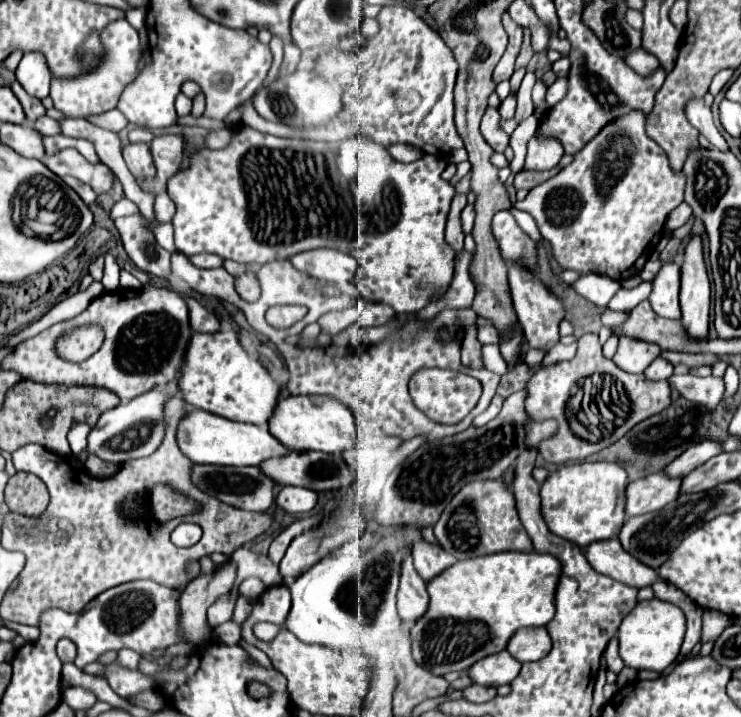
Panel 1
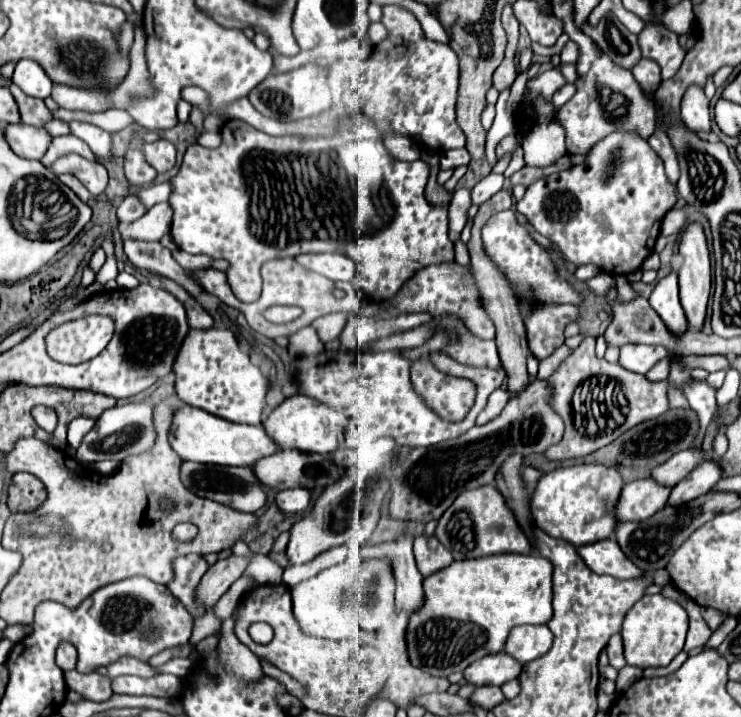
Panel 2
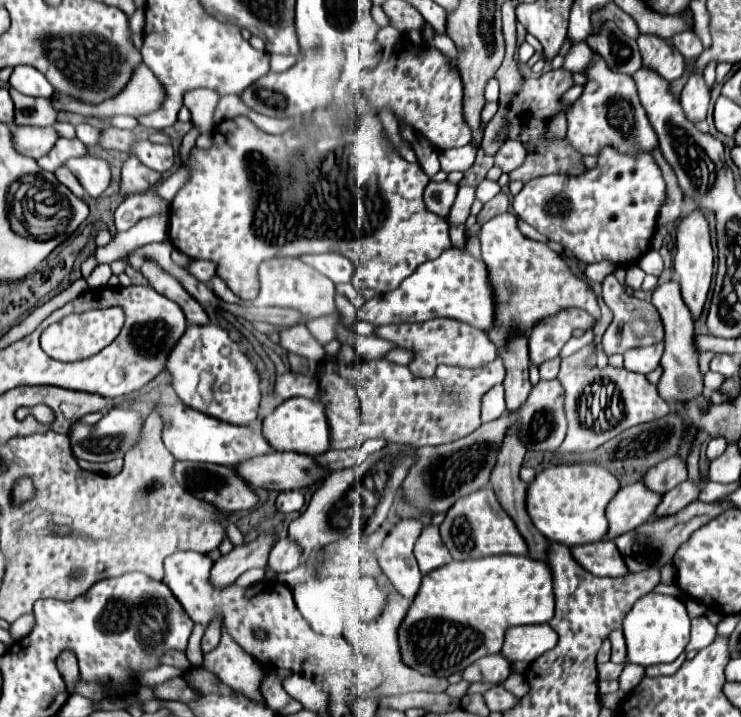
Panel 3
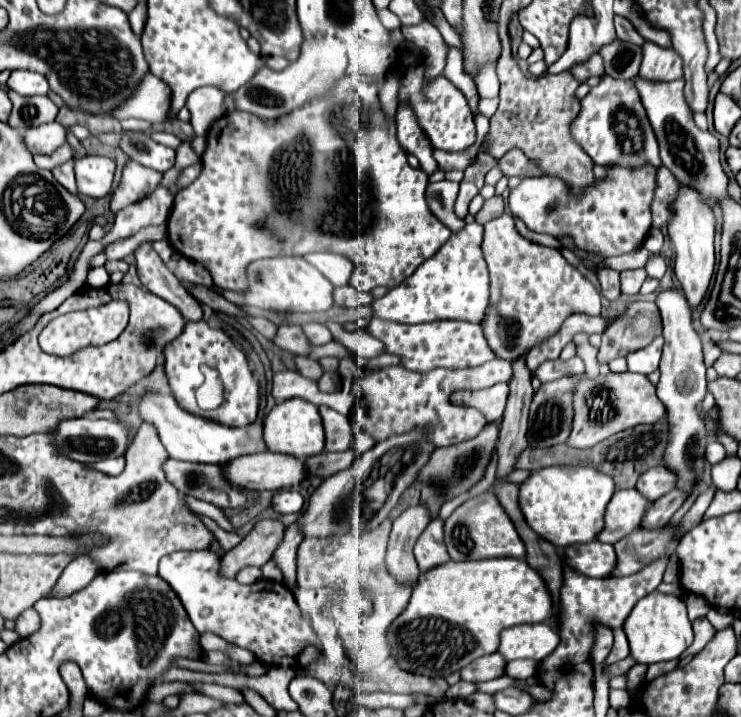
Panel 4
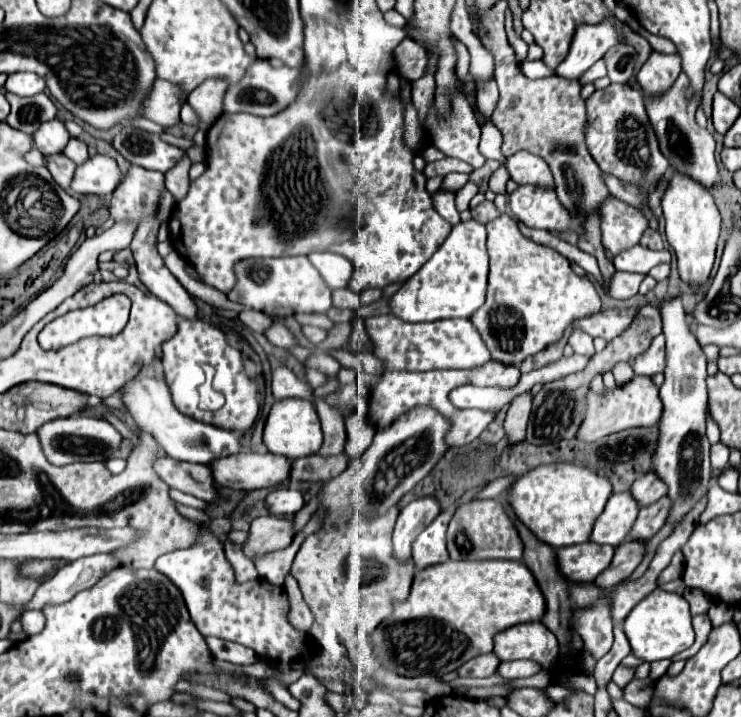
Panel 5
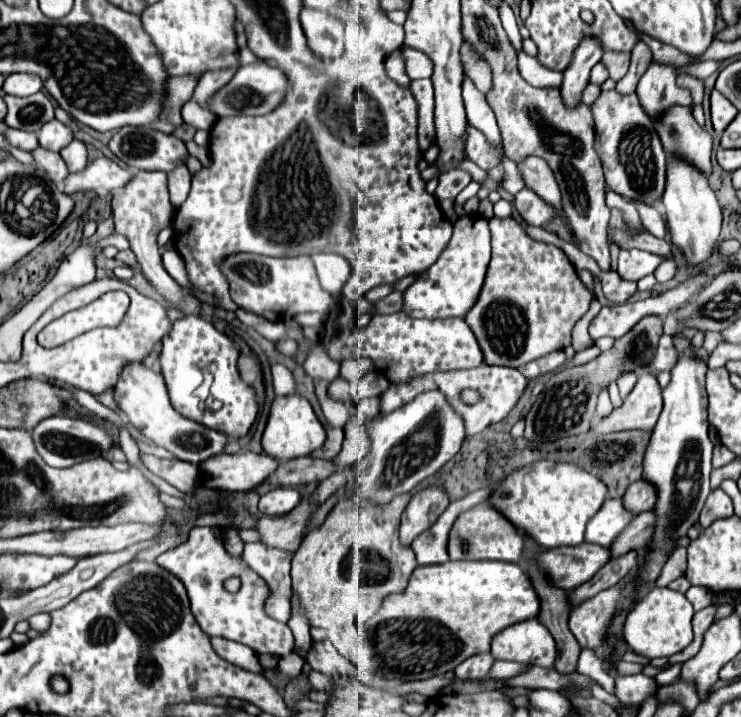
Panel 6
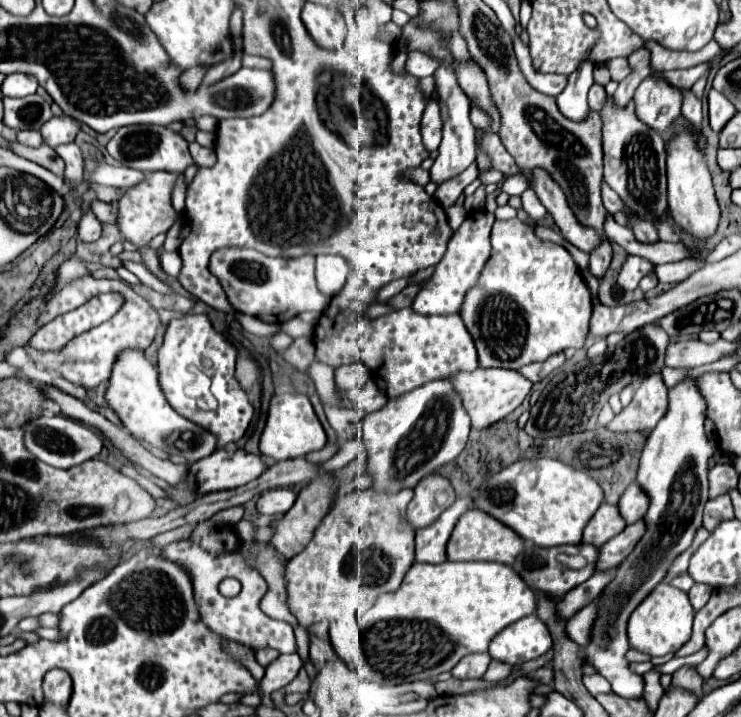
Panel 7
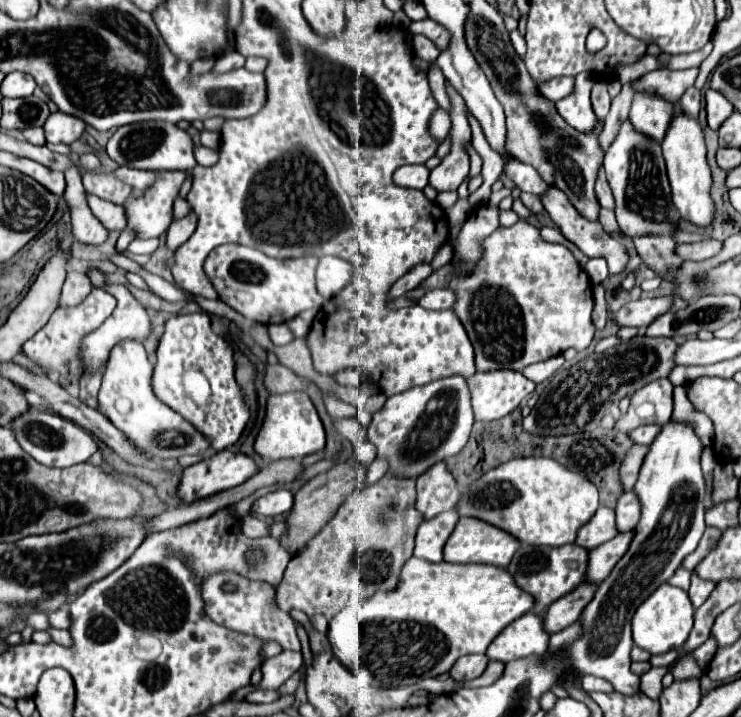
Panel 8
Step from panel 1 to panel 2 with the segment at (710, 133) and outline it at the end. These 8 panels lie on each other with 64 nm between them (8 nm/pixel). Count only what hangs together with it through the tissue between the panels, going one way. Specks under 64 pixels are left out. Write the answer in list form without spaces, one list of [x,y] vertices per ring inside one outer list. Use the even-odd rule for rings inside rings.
[[[696,84],[688,88],[688,92],[682,98],[680,116],[692,130],[710,130],[710,106],[704,88]]]

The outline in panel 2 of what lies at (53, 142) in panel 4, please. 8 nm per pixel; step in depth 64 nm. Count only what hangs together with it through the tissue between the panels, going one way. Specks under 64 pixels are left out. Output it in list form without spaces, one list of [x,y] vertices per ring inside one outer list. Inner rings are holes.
[[[8,124],[6,140],[18,156],[40,160],[46,154],[46,150],[52,142],[52,136],[44,128],[26,126],[26,124]]]

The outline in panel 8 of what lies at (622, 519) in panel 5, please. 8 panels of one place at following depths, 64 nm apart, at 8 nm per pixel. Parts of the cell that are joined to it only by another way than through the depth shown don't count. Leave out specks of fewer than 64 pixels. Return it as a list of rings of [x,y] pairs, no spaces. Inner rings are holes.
[[[598,508],[596,516],[592,516],[592,520],[588,520],[588,524],[584,524],[584,528],[580,528],[580,532],[576,534],[576,544],[586,550],[592,550],[592,548],[612,540],[614,536],[616,536],[614,510]]]

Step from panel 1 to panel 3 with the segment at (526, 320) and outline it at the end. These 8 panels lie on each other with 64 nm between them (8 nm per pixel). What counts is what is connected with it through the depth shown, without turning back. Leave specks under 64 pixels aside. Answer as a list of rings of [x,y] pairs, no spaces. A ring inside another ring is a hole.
[[[570,308],[568,312],[562,312],[552,320],[540,322],[540,326],[536,326],[528,336],[530,362],[538,366],[546,360],[556,358],[576,328],[586,332],[592,330],[594,326],[596,326],[596,318],[592,318],[588,312],[578,308]]]

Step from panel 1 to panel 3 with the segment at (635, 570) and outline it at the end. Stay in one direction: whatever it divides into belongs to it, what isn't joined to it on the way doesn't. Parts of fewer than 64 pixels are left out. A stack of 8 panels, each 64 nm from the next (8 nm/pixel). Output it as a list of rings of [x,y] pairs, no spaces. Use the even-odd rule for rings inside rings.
[[[600,540],[596,544],[582,544],[570,548],[572,558],[594,576],[624,576],[624,558],[620,556],[612,540]]]

